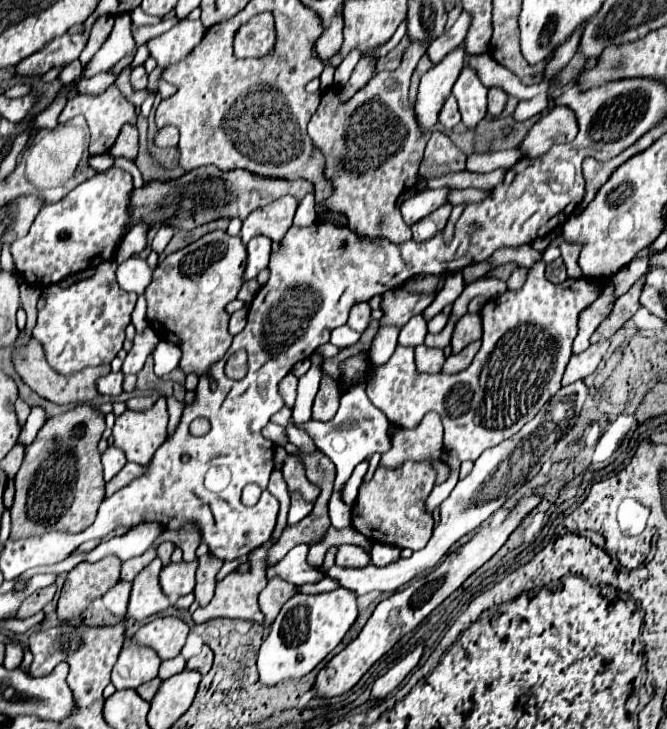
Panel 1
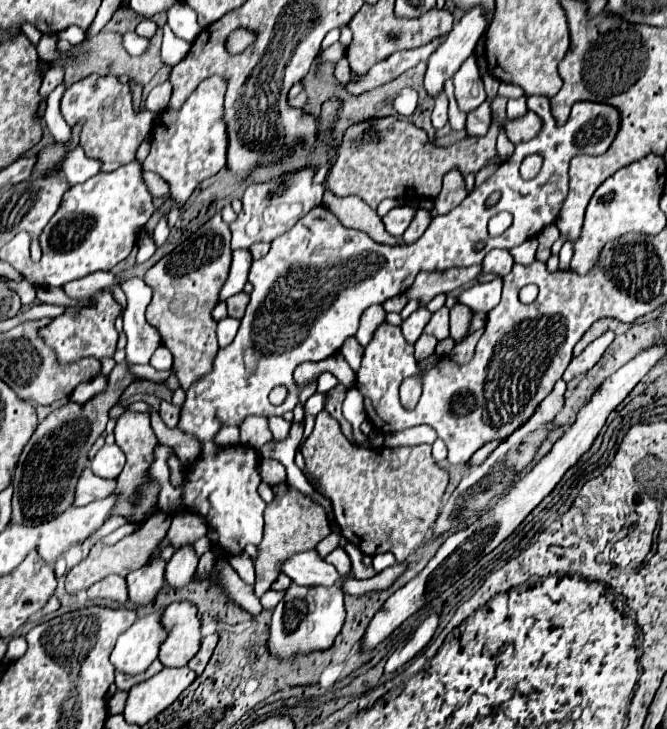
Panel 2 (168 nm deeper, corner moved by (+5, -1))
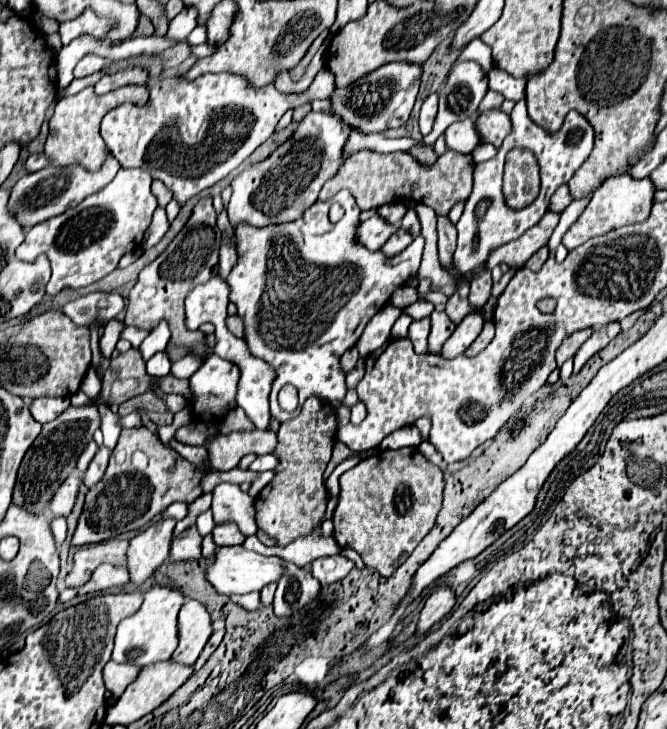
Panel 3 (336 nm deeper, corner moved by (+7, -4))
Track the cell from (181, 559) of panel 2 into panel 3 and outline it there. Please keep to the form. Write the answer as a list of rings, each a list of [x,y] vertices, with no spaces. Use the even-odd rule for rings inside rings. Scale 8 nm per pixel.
[[[191,525],[173,539],[171,559],[185,561],[185,559],[197,559],[199,555],[201,555],[201,535],[199,535],[197,527]]]

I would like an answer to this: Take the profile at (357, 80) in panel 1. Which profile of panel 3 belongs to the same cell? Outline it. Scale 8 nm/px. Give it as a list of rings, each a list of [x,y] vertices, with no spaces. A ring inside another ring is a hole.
[[[399,227],[399,229],[393,233],[393,237],[387,239],[387,243],[383,245],[383,253],[385,253],[385,255],[397,255],[397,253],[401,253],[405,247],[409,247],[411,241],[413,241],[413,237],[411,237],[409,233],[405,233],[403,227]]]

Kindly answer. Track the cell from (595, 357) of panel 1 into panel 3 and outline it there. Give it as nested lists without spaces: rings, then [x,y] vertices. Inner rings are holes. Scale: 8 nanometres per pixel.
[[[607,323],[607,327],[595,329],[593,335],[583,343],[583,347],[579,347],[579,351],[575,353],[575,367],[573,371],[577,373],[579,367],[583,367],[599,349],[603,349],[617,333],[619,333],[619,323]]]

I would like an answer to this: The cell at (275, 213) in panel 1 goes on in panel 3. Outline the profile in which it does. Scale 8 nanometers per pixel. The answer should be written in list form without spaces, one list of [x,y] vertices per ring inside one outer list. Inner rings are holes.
[[[309,111],[295,127],[293,135],[281,143],[265,161],[245,167],[233,181],[233,197],[227,205],[229,221],[235,227],[247,221],[253,227],[295,221],[307,207],[317,201],[317,195],[327,179],[341,165],[341,153],[349,139],[349,131],[341,119],[325,111]]]

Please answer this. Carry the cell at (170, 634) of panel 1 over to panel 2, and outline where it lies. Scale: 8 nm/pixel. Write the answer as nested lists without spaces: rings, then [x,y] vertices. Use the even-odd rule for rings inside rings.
[[[175,602],[167,606],[159,618],[167,640],[159,648],[159,660],[165,666],[185,666],[199,650],[199,618],[191,602]]]

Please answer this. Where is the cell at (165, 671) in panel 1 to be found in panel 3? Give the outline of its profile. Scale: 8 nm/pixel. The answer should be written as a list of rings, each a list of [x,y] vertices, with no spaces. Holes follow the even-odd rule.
[[[109,661],[105,665],[105,671],[103,671],[103,681],[105,681],[105,689],[113,695],[113,697],[119,697],[127,683],[131,683],[139,673],[139,667],[133,667],[133,665],[119,665],[115,661]]]

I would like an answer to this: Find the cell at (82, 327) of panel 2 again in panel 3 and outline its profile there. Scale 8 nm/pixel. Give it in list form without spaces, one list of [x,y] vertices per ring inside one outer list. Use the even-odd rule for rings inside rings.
[[[117,319],[111,320],[105,326],[103,337],[101,337],[101,341],[99,341],[103,357],[107,357],[107,359],[111,357],[111,353],[113,353],[113,349],[115,349],[115,345],[117,345],[117,341],[119,341],[119,337],[121,337],[123,327],[124,322]]]

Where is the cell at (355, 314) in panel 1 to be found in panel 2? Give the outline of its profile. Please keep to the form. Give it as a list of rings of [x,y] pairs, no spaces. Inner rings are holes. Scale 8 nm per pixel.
[[[369,306],[369,308],[361,314],[361,322],[359,322],[359,328],[357,328],[357,334],[355,334],[355,338],[359,340],[361,346],[365,346],[365,344],[371,340],[375,328],[377,328],[383,320],[385,320],[385,310],[383,310],[381,306]]]

